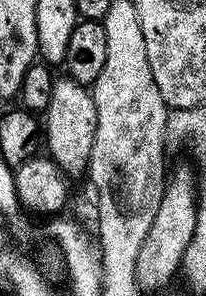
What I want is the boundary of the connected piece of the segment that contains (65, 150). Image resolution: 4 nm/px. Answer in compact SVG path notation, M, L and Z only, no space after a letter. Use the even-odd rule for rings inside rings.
M67 76L56 78L50 92L50 104L42 114L42 142L47 157L52 159L65 178L84 178L88 172L90 156L94 152L94 136L98 128L98 112L94 108L92 91ZM48 146L48 150L47 150Z

